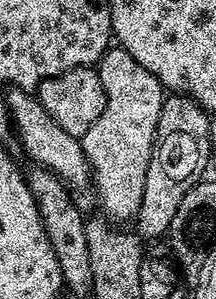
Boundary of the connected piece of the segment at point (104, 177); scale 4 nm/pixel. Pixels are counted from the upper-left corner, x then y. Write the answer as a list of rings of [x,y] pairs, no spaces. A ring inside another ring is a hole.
[[[117,46],[102,55],[96,71],[104,86],[106,105],[104,114],[80,138],[82,149],[90,163],[92,189],[98,195],[101,215],[114,222],[133,221],[144,198],[144,178],[148,178],[148,162],[152,162],[154,140],[158,137],[164,89],[132,54]]]

